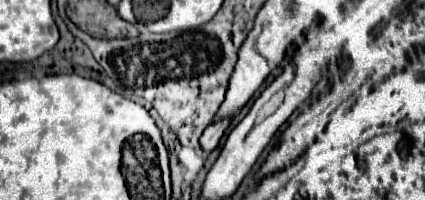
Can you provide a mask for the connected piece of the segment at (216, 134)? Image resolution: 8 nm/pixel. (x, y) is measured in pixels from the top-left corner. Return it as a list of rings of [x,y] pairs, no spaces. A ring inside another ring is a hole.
[[[221,119],[221,121],[211,123],[205,129],[205,133],[201,135],[201,147],[203,147],[205,153],[209,153],[211,149],[215,149],[219,145],[219,141],[221,141],[221,137],[223,137],[223,133],[229,125],[231,125],[231,119]]]

